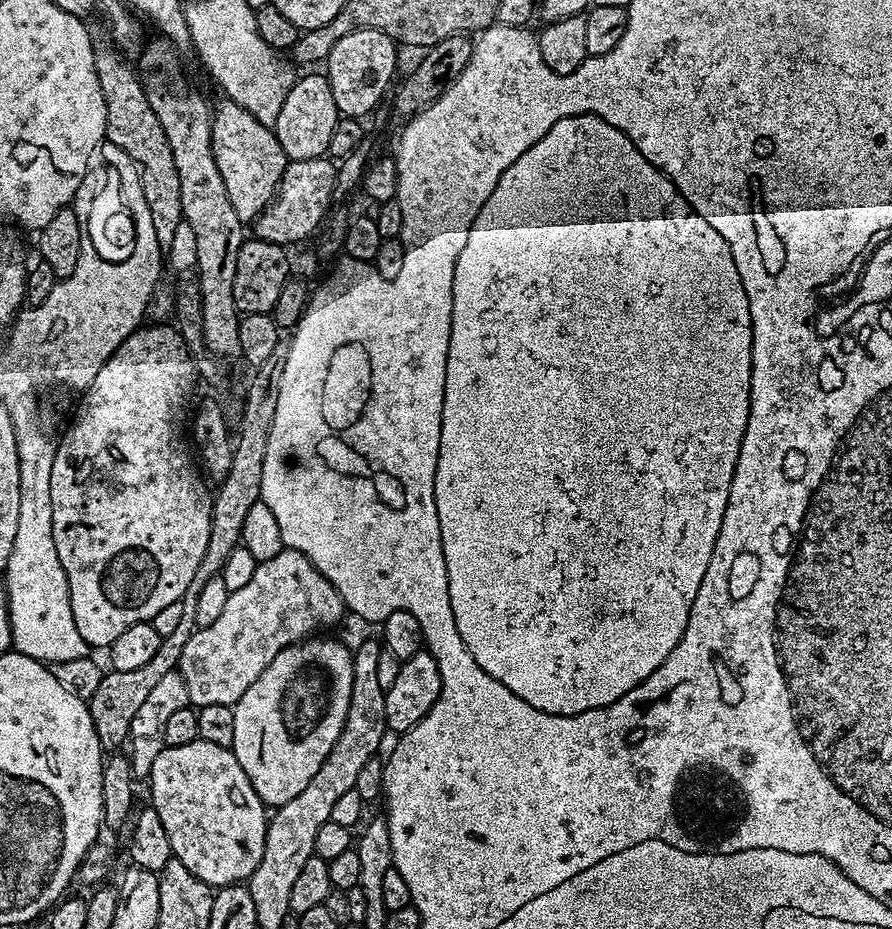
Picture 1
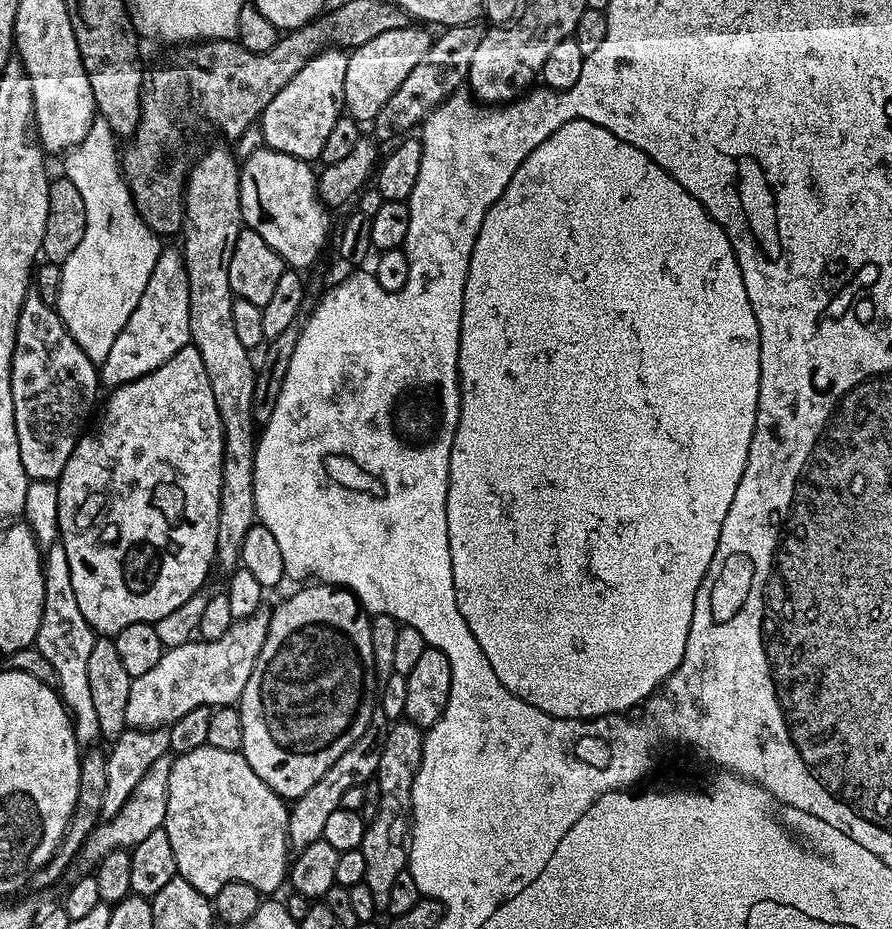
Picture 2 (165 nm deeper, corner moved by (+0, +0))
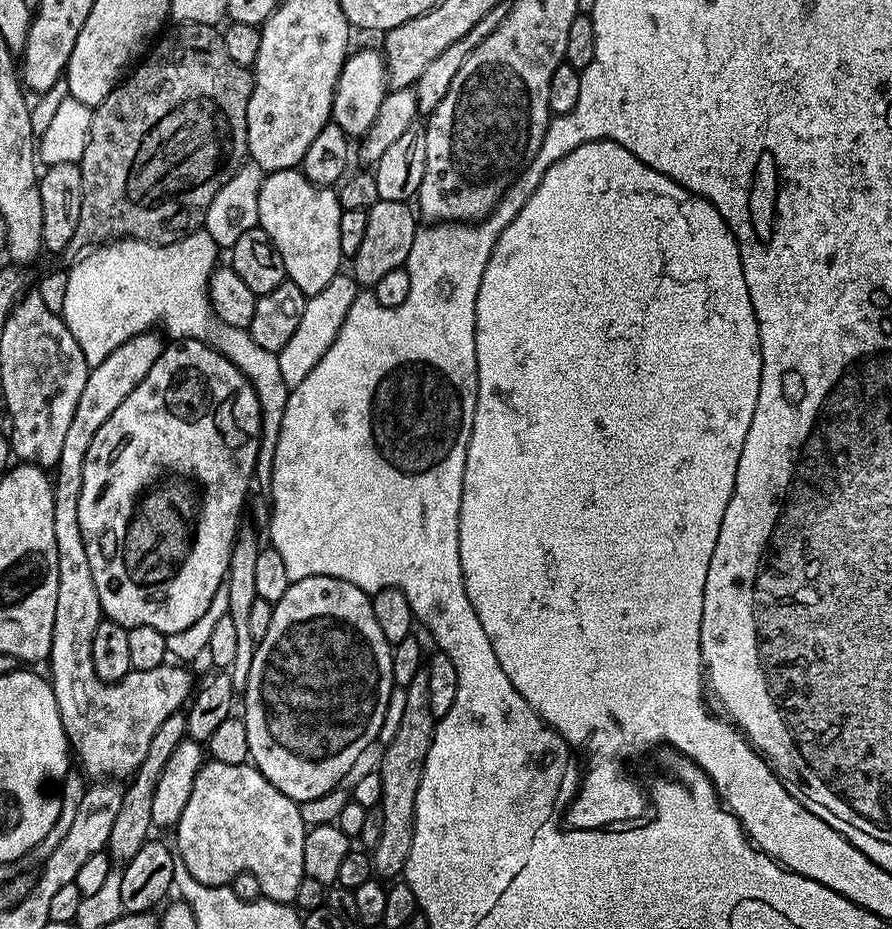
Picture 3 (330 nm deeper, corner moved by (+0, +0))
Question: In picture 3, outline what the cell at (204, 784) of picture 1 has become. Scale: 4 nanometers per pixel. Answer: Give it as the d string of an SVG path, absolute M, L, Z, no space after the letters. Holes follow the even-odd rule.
M209 759L198 770L186 810L182 810L182 818L178 818L174 829L174 848L179 863L184 864L190 874L194 874L199 884L206 886L228 886L235 876L249 872L258 878L258 886L267 899L277 900L279 904L292 904L298 894L299 883L305 876L302 846L306 823L300 808L297 801L286 798L286 794L274 787L251 763L230 766L230 762Z

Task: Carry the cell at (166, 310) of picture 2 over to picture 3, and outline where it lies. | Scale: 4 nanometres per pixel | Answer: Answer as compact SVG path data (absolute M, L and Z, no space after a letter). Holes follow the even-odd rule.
M149 330L122 342L110 358L101 360L89 371L52 480L54 543L58 546L58 606L54 610L50 683L71 751L75 759L76 756L80 759L79 771L96 782L116 776L131 777L142 758L146 758L150 738L154 738L158 726L162 726L170 714L181 711L194 692L192 676L184 669L187 667L176 662L165 662L154 670L131 671L117 684L107 684L94 674L94 662L88 657L88 612L99 609L100 599L90 570L90 558L86 558L86 542L82 542L82 530L78 527L82 466L86 466L86 450L90 450L90 442L94 442L94 434L98 434L102 422L126 402L130 390L134 390L134 386L150 374L150 366L160 360L166 344L156 334Z

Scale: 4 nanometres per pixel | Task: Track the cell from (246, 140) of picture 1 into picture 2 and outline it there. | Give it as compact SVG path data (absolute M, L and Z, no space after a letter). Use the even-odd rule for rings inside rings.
M270 147L254 150L240 164L240 218L292 270L305 270L320 256L328 240L326 205L316 190L313 165Z

